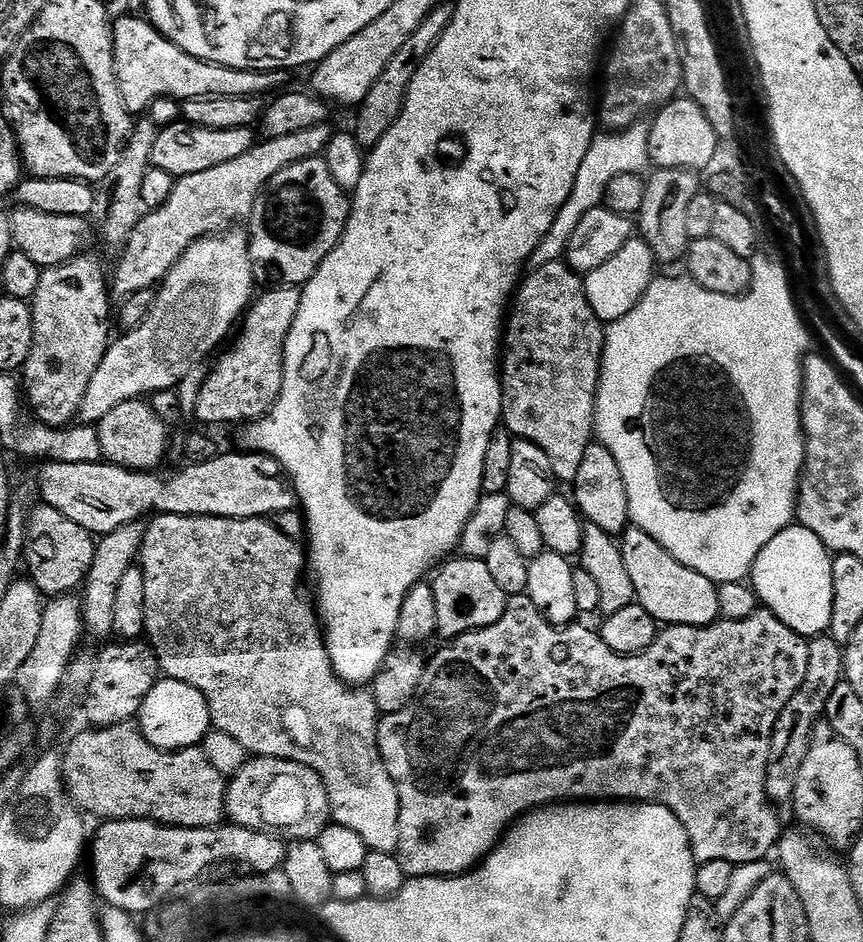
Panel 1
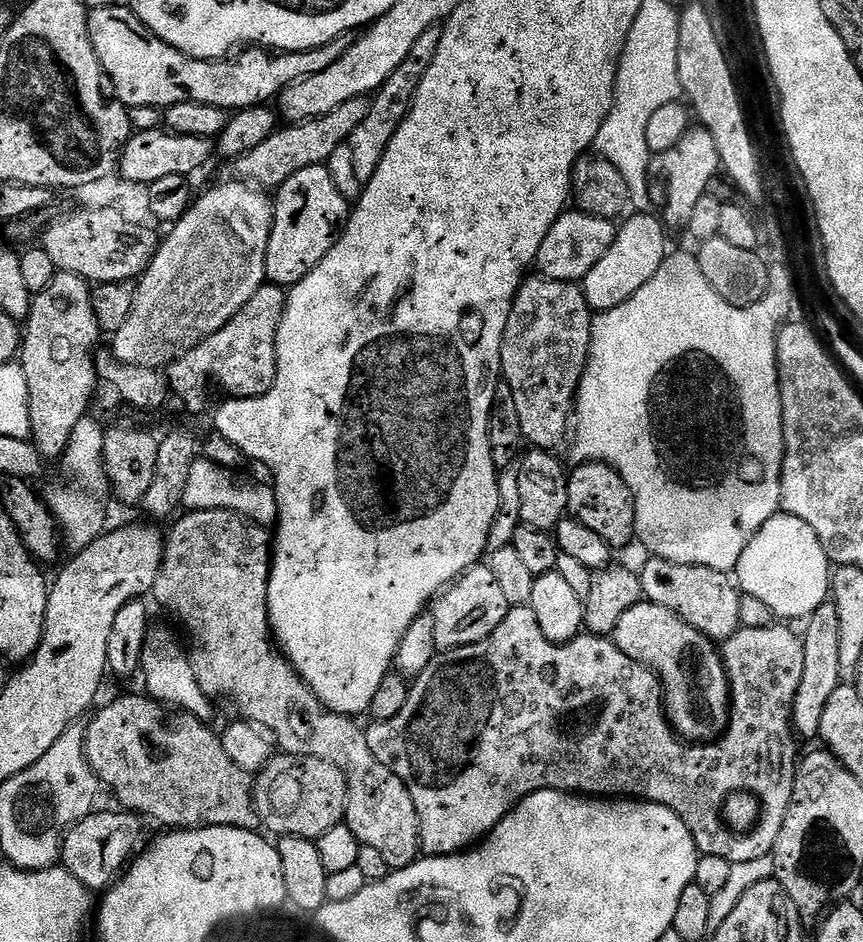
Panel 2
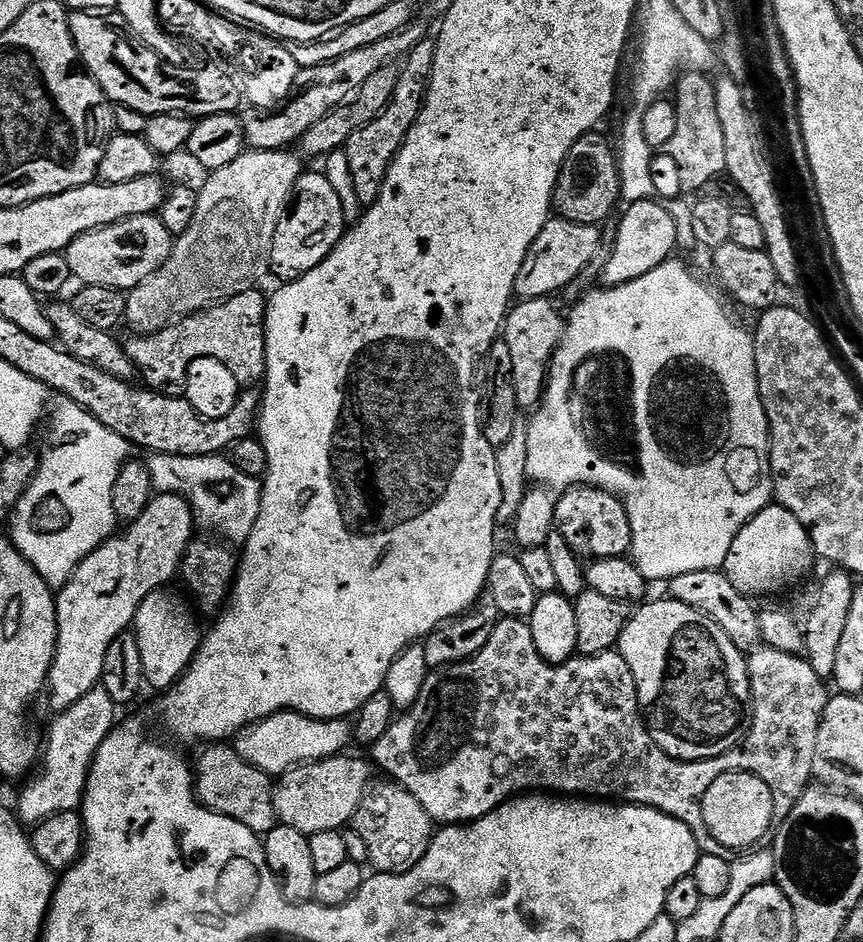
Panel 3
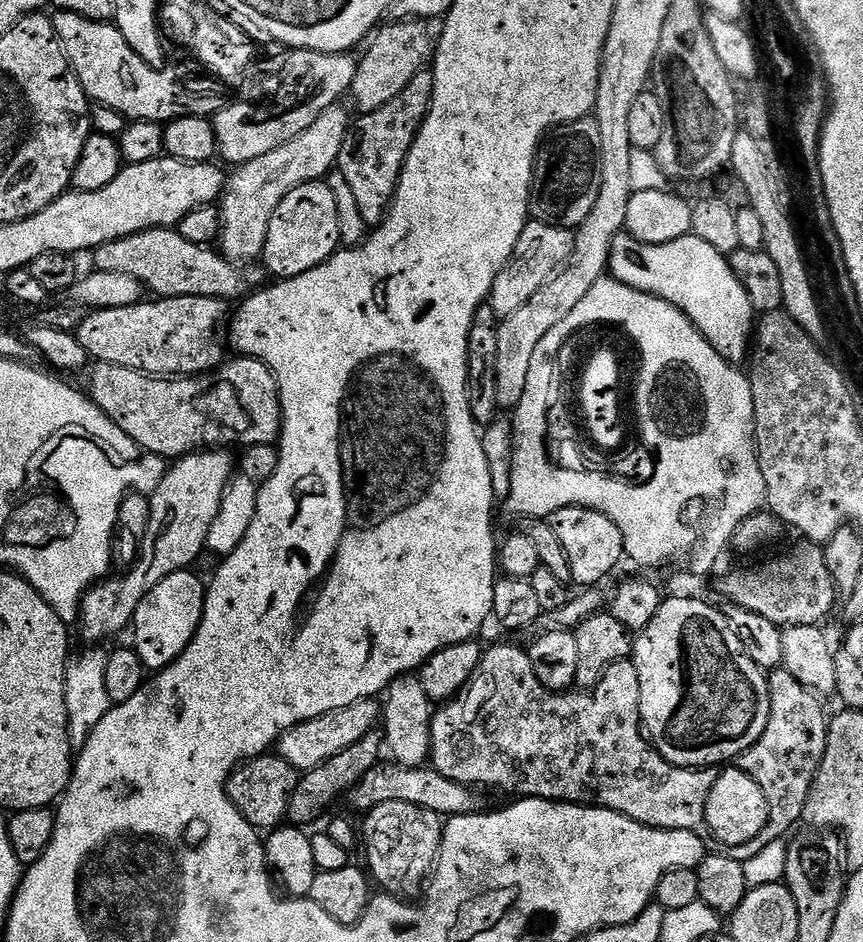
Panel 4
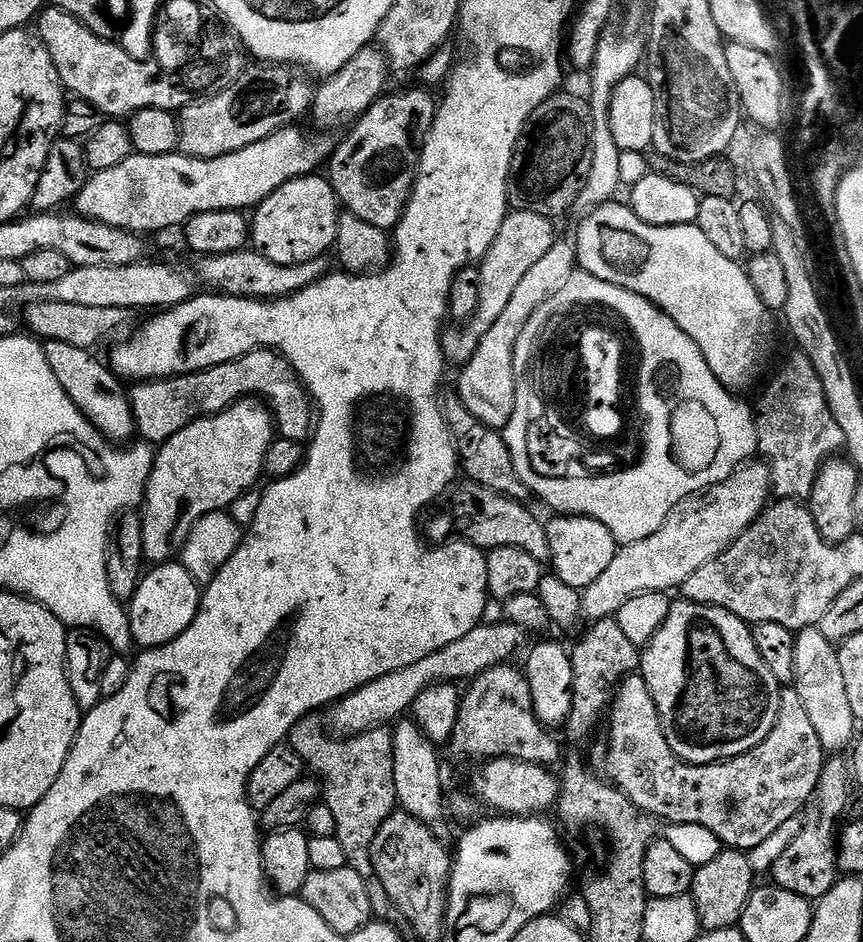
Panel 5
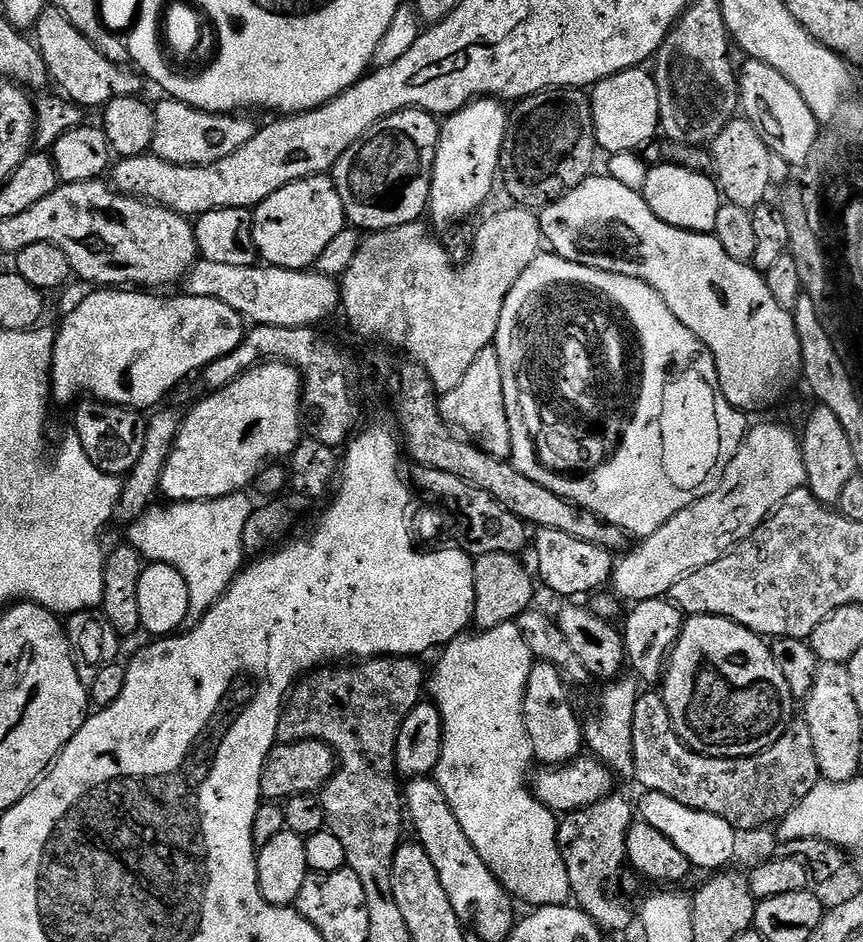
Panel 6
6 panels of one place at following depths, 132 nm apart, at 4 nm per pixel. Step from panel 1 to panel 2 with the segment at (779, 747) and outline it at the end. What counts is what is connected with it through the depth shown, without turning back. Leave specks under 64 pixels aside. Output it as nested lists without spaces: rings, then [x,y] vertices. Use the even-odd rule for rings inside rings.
[[[826,602],[818,606],[814,614],[807,616],[804,626],[804,632],[802,631],[804,642],[802,682],[798,686],[798,694],[794,698],[792,707],[792,727],[795,735],[801,741],[812,739],[815,741],[820,735],[822,713],[826,711],[826,702],[830,702],[830,694],[834,694],[834,690],[838,690],[838,686],[842,683],[838,670],[840,656],[838,610],[832,603]]]

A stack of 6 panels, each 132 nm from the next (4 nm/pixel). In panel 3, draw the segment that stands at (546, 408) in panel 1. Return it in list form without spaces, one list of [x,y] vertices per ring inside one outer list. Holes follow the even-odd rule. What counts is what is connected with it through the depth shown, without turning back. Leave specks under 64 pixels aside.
[[[552,298],[521,299],[520,305],[517,303],[504,318],[502,338],[510,346],[514,390],[517,392],[519,407],[524,410],[535,409],[540,398],[545,395],[550,361],[564,337],[566,320],[560,317],[554,301]]]

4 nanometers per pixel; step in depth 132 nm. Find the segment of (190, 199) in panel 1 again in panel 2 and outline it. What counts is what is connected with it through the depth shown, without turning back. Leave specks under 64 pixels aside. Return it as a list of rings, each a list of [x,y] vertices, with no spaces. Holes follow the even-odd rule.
[[[359,96],[350,102],[342,102],[342,106],[338,106],[338,110],[330,110],[330,114],[325,116],[319,116],[301,124],[277,127],[276,132],[270,134],[270,138],[266,138],[266,142],[262,142],[262,146],[254,146],[254,150],[250,150],[235,160],[235,179],[240,182],[251,182],[264,190],[275,190],[282,187],[294,174],[298,174],[298,170],[306,170],[310,166],[319,164],[327,165],[330,154],[334,154],[334,150],[338,150],[338,146],[347,144],[350,134],[354,134],[354,130],[358,130],[362,118],[366,118],[368,105],[369,101],[365,97]]]

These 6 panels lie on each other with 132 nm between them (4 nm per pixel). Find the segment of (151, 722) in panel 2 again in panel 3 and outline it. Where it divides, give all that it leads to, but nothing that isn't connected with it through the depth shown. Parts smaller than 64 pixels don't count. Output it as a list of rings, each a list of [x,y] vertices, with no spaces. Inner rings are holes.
[[[216,742],[200,756],[200,761],[194,764],[194,787],[196,798],[212,812],[222,814],[226,818],[234,818],[234,822],[242,822],[246,830],[263,838],[277,826],[274,810],[273,777],[262,770],[250,766],[236,753],[235,747],[224,742]]]

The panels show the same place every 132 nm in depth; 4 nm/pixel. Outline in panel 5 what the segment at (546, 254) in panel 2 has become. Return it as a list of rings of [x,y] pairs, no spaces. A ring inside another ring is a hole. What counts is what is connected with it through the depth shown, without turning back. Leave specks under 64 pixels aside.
[[[509,211],[498,238],[494,238],[490,250],[479,265],[480,305],[477,306],[476,315],[467,326],[460,328],[461,332],[450,333],[449,331],[443,337],[444,354],[451,363],[452,360],[456,366],[468,363],[474,350],[478,350],[478,342],[484,337],[486,330],[490,330],[490,326],[498,322],[498,314],[506,310],[511,296],[514,295],[514,290],[518,287],[518,282],[522,282],[522,278],[526,278],[526,273],[549,252],[553,244],[557,243],[558,236],[552,229],[552,224],[553,221],[549,217],[539,216],[533,212]]]

